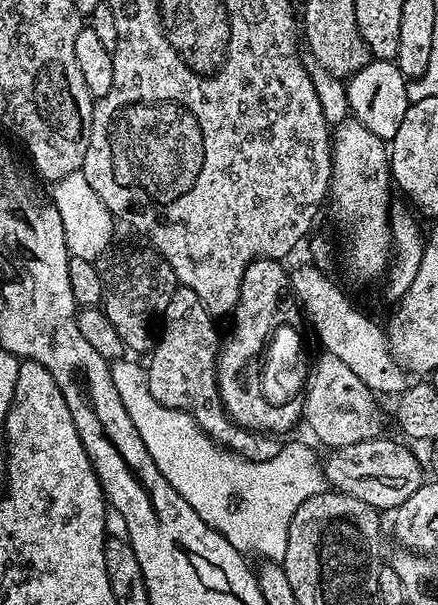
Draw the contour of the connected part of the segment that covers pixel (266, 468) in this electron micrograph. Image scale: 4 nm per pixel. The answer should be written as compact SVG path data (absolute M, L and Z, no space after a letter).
M118 360L111 365L112 384L116 384L116 392L120 392L120 400L124 400L124 408L128 408L128 416L132 416L136 432L140 432L144 448L148 448L148 456L160 468L164 480L192 504L204 524L225 536L232 548L247 555L255 554L258 560L281 564L284 548L288 548L288 524L292 524L296 508L328 486L315 447L309 441L290 442L287 446L285 443L272 460L249 462L231 450L215 446L190 414L164 408L148 392L145 369L126 361Z

